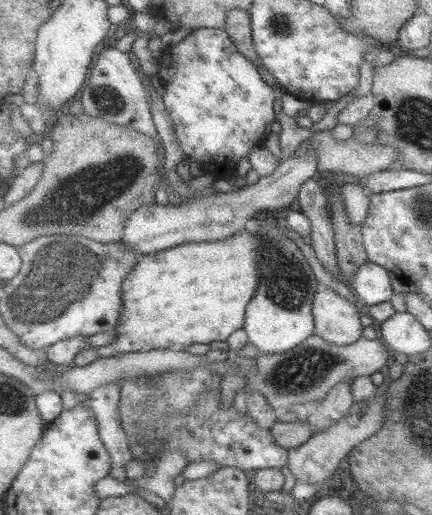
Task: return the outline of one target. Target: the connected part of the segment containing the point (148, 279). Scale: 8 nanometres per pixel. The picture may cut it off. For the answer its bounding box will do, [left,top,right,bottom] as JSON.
[98,226,266,358]

